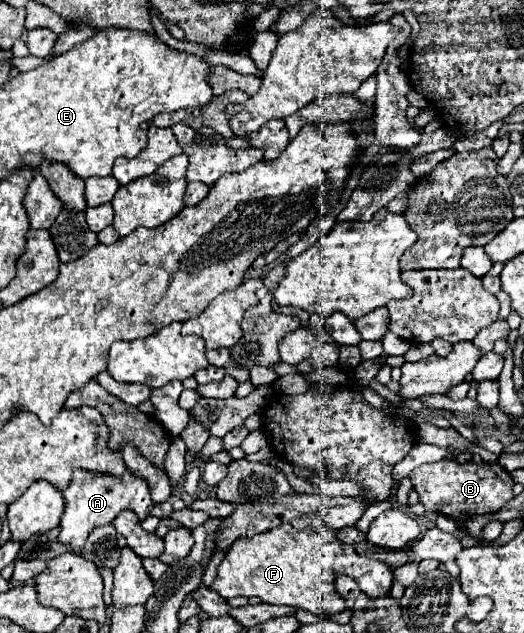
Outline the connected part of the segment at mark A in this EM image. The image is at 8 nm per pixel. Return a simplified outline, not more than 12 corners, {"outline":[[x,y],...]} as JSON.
{"outline":[[74,469],[62,491],[60,541],[88,533],[122,511],[148,517],[146,479]]}

